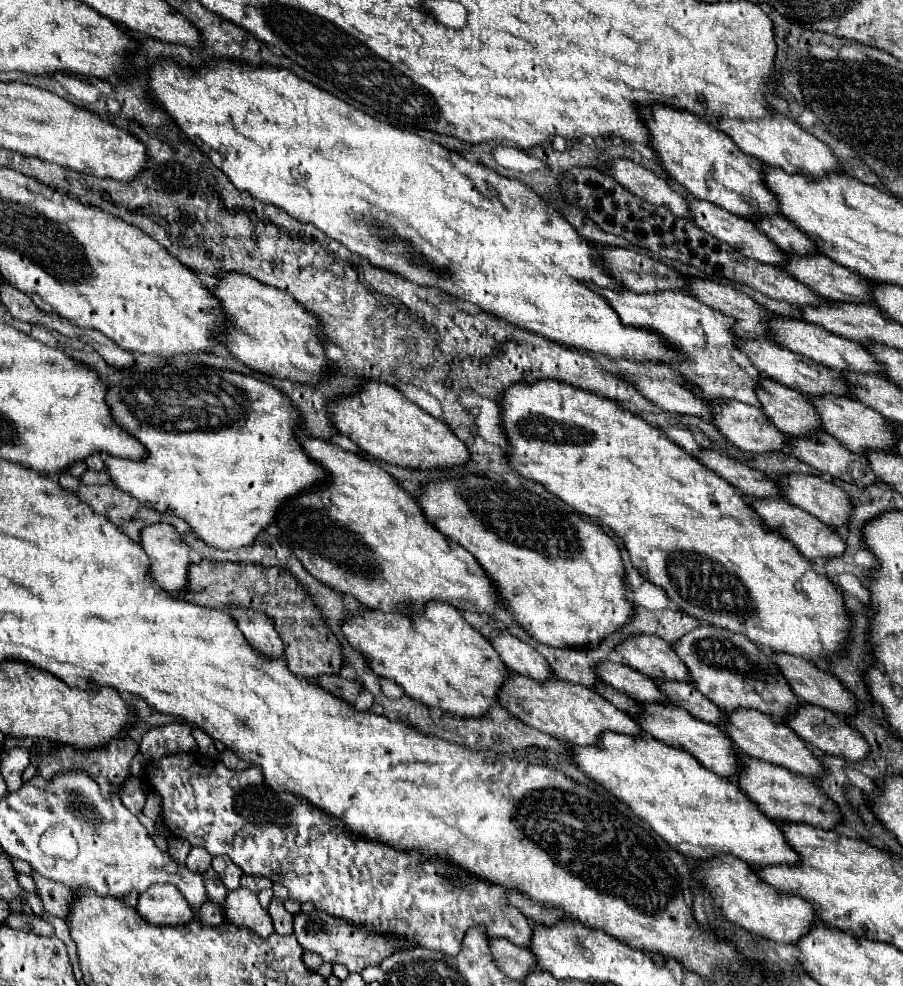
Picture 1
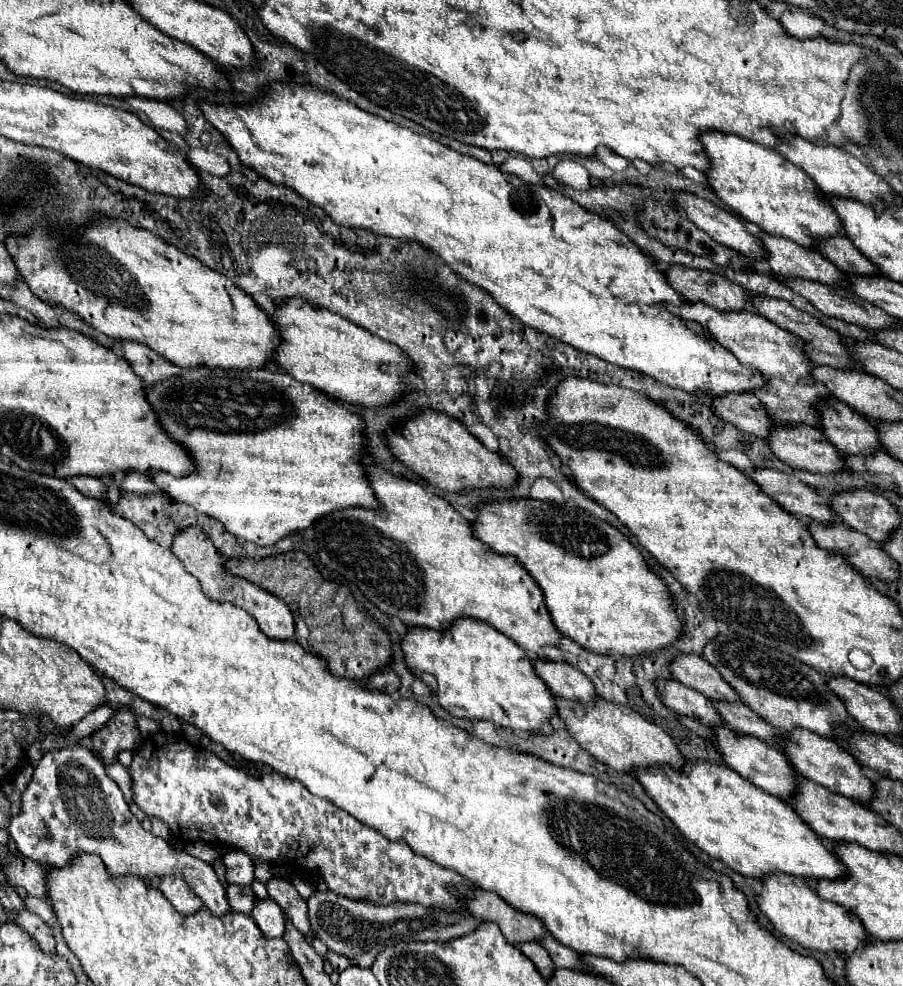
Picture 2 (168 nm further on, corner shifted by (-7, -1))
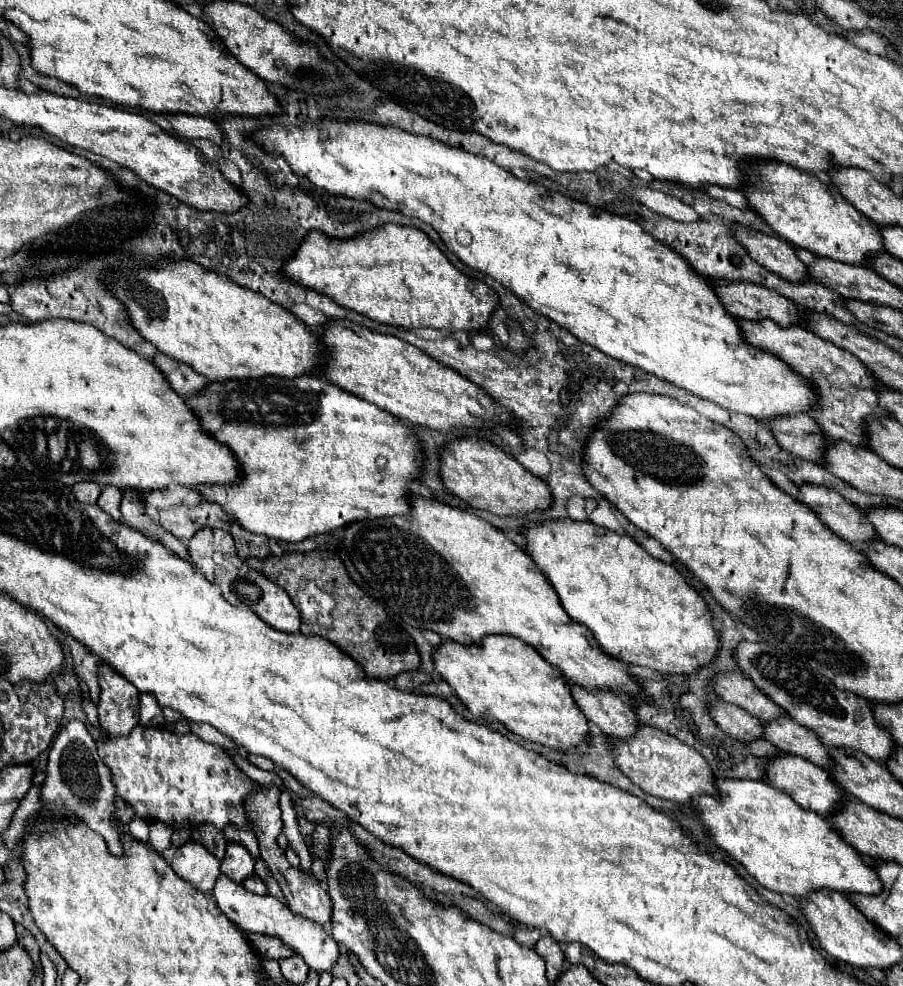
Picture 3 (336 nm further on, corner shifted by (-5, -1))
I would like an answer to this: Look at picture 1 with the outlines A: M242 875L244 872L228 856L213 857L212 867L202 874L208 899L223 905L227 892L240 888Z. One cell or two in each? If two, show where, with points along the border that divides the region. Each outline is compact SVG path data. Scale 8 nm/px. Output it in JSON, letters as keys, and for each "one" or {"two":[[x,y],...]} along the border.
{"A":{"two":[[212,867],[220,879],[227,891]]}}

